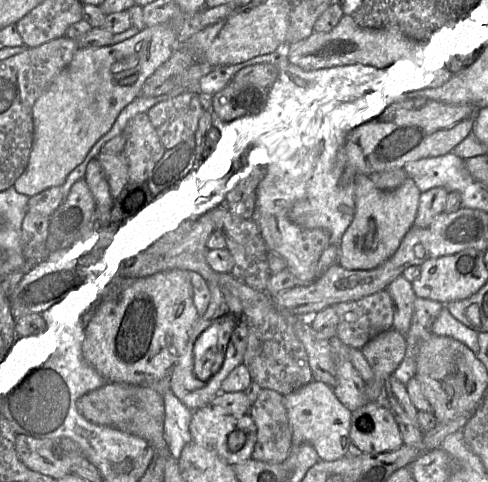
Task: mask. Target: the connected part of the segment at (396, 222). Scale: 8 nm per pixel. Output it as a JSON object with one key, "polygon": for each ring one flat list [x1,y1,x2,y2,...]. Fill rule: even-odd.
{"polygon":[[355,173,355,210,353,219,338,245,337,263,350,270,369,270,386,261,414,225,420,194,419,187,408,177,396,189,380,190,368,174]]}

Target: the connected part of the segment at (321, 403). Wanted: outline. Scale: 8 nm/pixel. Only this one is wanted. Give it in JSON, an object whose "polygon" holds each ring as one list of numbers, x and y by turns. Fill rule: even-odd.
{"polygon":[[313,379,284,396,284,405,293,431,293,446,311,444,320,460,334,461,354,452,350,439,350,411,335,395,333,388]]}

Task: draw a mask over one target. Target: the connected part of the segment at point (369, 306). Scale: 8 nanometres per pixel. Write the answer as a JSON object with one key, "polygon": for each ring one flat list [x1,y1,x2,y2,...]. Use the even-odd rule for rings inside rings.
{"polygon":[[386,289,333,307,338,316,336,336,349,347,361,349,377,334,393,328,393,303]]}

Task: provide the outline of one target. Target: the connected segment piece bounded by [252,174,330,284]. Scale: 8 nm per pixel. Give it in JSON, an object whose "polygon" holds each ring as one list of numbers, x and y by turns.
{"polygon":[[268,174,256,187,256,203,252,218,256,221,267,247,285,259,287,269,297,284,309,284,319,276,319,258,330,244,330,236,323,229,307,229,292,222,288,211,281,205,281,192,275,187,274,177]]}

